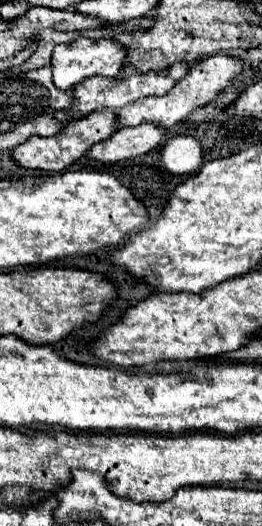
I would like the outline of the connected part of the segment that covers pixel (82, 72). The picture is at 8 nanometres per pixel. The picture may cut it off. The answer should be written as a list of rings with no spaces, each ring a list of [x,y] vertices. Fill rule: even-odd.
[[[79,37],[73,43],[67,45],[57,45],[53,51],[51,59],[51,69],[53,69],[53,83],[61,91],[69,91],[75,83],[81,83],[87,77],[101,75],[101,77],[117,77],[121,73],[123,63],[125,63],[127,51],[113,39],[87,39]]]

